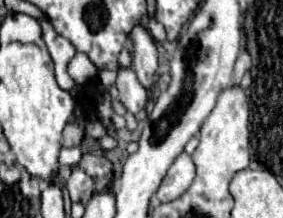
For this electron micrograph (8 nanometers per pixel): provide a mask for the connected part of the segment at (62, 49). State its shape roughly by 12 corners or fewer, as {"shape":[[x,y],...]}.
{"shape":[[40,21],[44,43],[56,67],[56,81],[64,91],[74,87],[68,63],[76,55],[68,39],[48,21]]}

